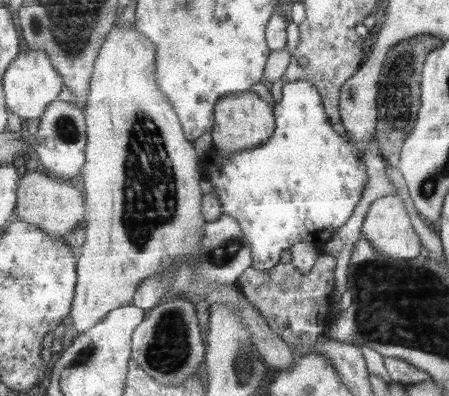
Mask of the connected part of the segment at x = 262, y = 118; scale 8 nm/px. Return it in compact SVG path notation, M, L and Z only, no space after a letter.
M254 91L233 93L225 96L217 103L216 123L211 132L212 146L219 154L226 155L234 152L251 150L263 146L272 138L276 131L276 115L274 106L258 96Z

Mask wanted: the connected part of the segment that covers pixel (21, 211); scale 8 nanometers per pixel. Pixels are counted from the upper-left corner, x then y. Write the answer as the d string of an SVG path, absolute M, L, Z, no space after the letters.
M39 168L37 172L20 178L15 218L29 224L36 224L47 233L65 237L85 223L88 212L86 197L81 194L79 188L75 188L75 184L63 184L57 182L59 178L49 178L45 174L49 173Z

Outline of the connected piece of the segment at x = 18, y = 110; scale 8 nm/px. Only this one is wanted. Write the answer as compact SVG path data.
M29 49L27 52L22 52L4 74L8 108L21 119L40 119L48 106L59 98L64 86L66 86L64 77L57 72L48 53L44 50Z

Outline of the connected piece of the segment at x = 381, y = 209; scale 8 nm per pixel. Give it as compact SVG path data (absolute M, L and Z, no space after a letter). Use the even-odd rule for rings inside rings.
M399 194L384 196L374 200L371 204L362 226L362 234L385 256L396 259L414 259L425 253L425 249L419 240L418 232L415 232L415 228L413 228L411 219L405 201Z

